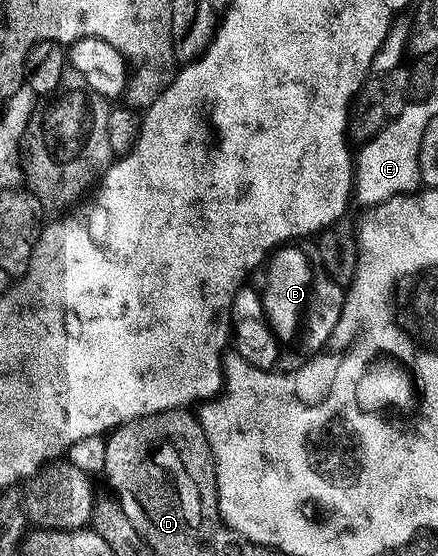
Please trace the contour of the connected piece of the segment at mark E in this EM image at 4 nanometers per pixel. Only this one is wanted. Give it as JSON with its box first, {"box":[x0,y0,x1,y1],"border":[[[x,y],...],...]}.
{"box":[354,108,422,199],"border":[[[417,108],[388,119],[376,134],[366,141],[354,161],[354,185],[356,191],[371,194],[373,198],[388,199],[390,196],[408,195],[420,185],[417,149],[421,143],[422,120]]]}

